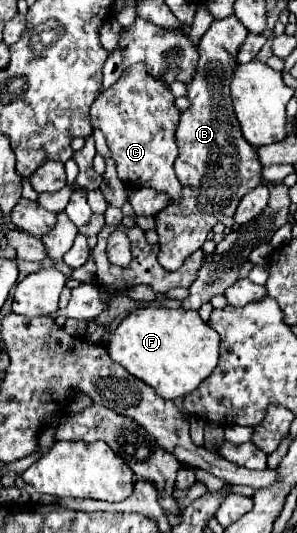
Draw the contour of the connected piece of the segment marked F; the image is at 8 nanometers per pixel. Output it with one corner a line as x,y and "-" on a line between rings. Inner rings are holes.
143,308
129,314
113,332
109,356
131,376
143,380
161,398
175,400
191,394
209,378
219,362
219,334
195,310

